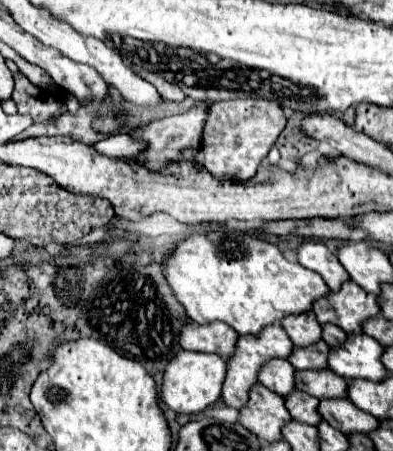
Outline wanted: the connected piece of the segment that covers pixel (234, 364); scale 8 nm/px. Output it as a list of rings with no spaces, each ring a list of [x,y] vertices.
[[[279,323],[275,327],[267,327],[267,331],[261,331],[259,335],[239,337],[237,353],[231,359],[227,359],[227,379],[225,379],[225,385],[223,385],[225,405],[233,407],[233,409],[243,409],[247,405],[251,387],[257,383],[257,375],[259,375],[263,363],[267,363],[271,359],[289,359],[293,349],[295,347],[293,347],[289,335],[283,331],[283,327]]]

